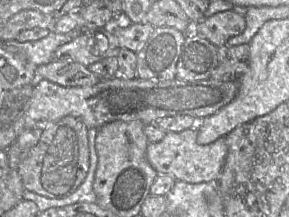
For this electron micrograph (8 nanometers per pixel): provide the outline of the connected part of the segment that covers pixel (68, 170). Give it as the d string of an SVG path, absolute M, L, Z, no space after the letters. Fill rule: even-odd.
M63 117L42 129L38 143L23 152L18 172L26 190L48 198L72 194L86 179L90 166L89 129L78 118Z

